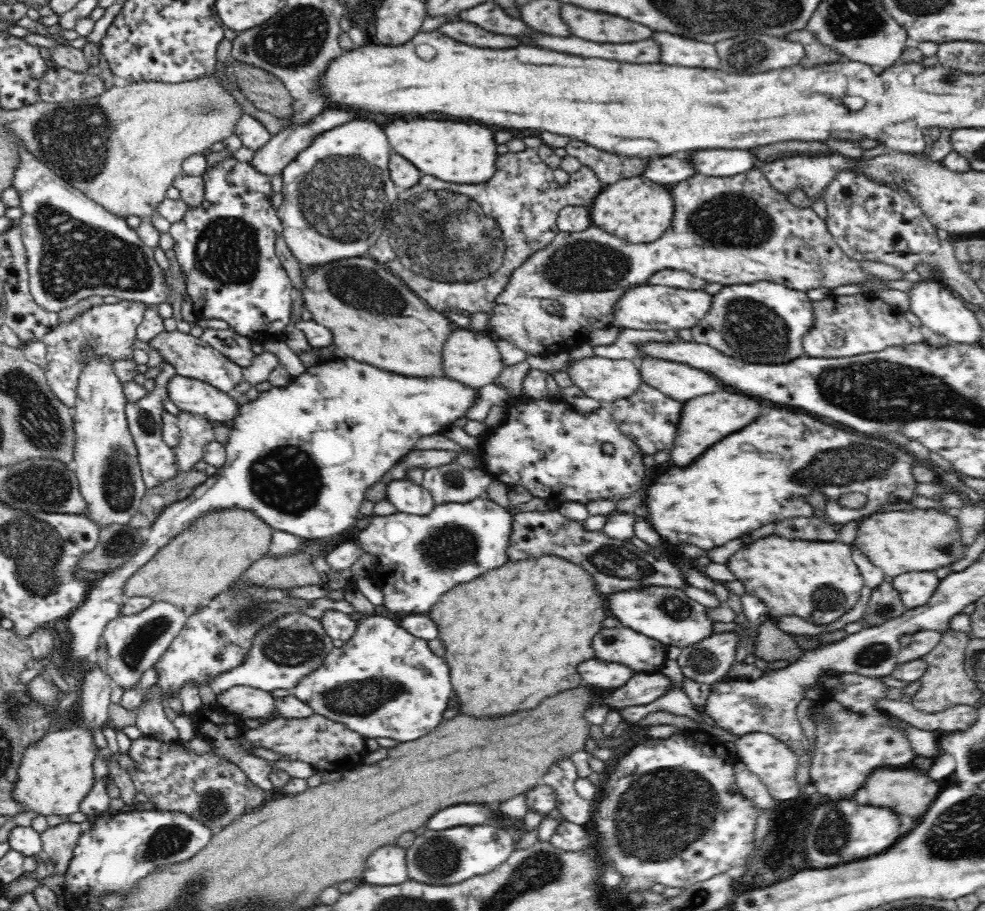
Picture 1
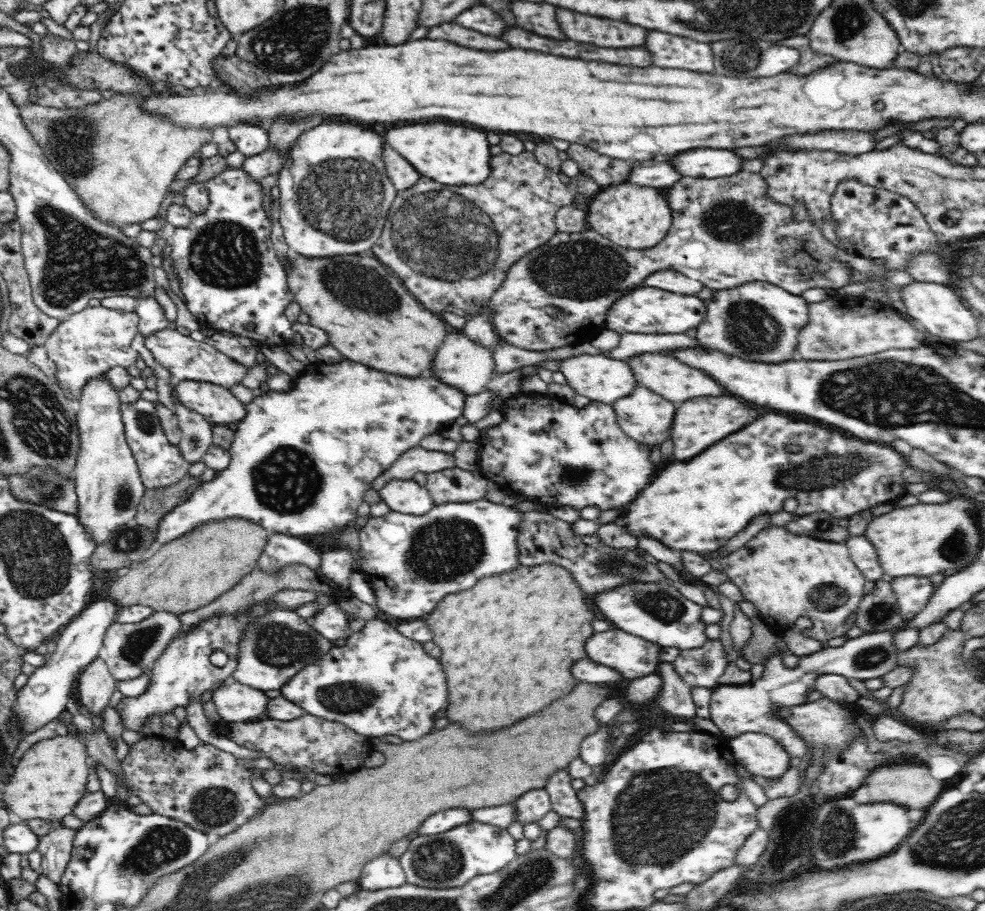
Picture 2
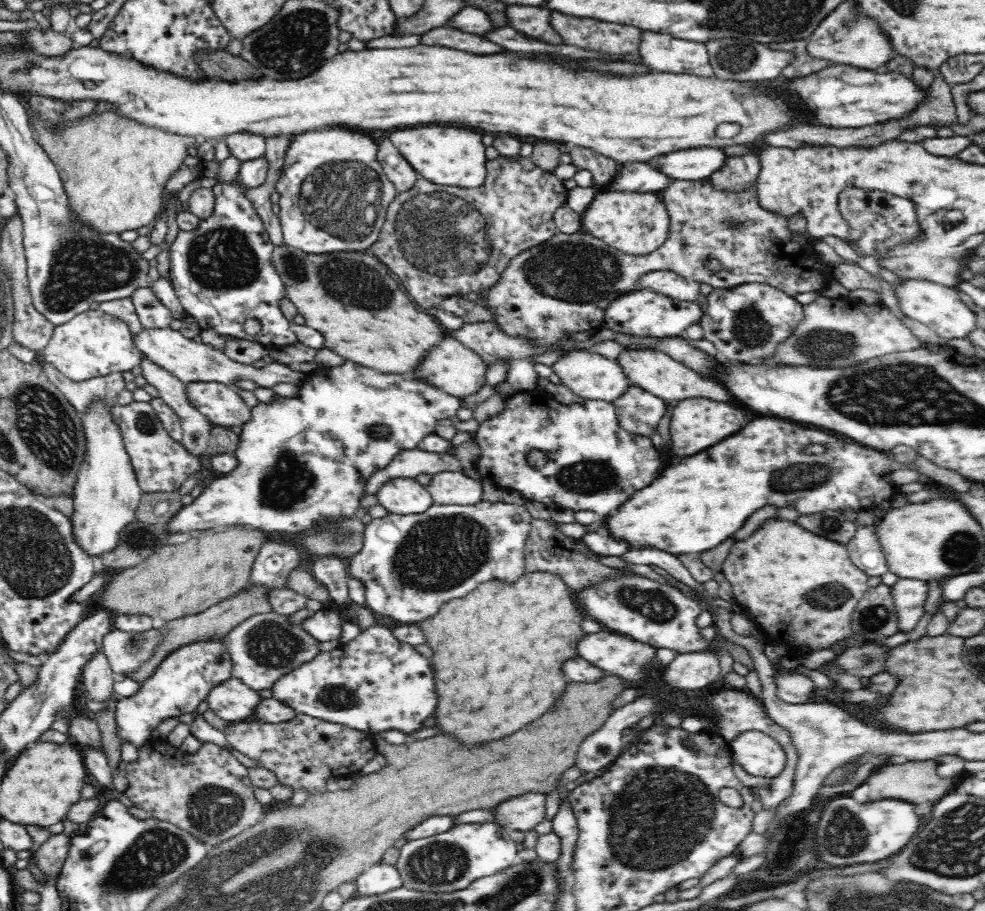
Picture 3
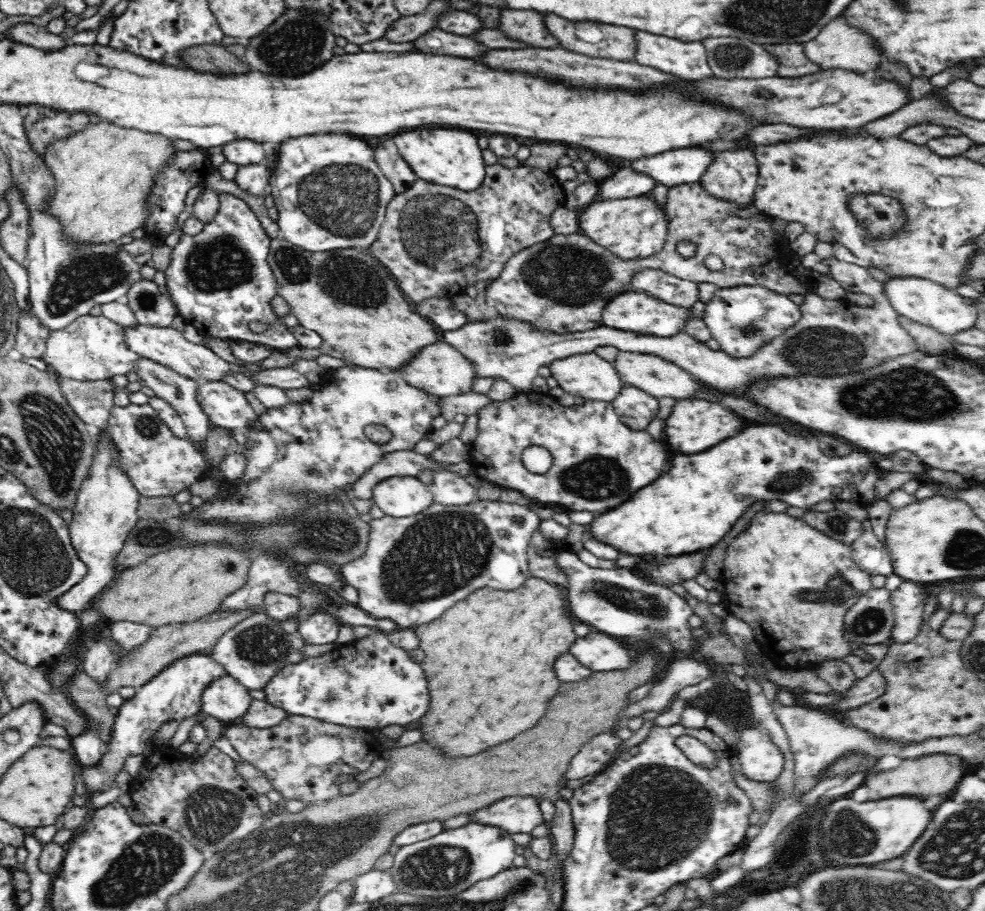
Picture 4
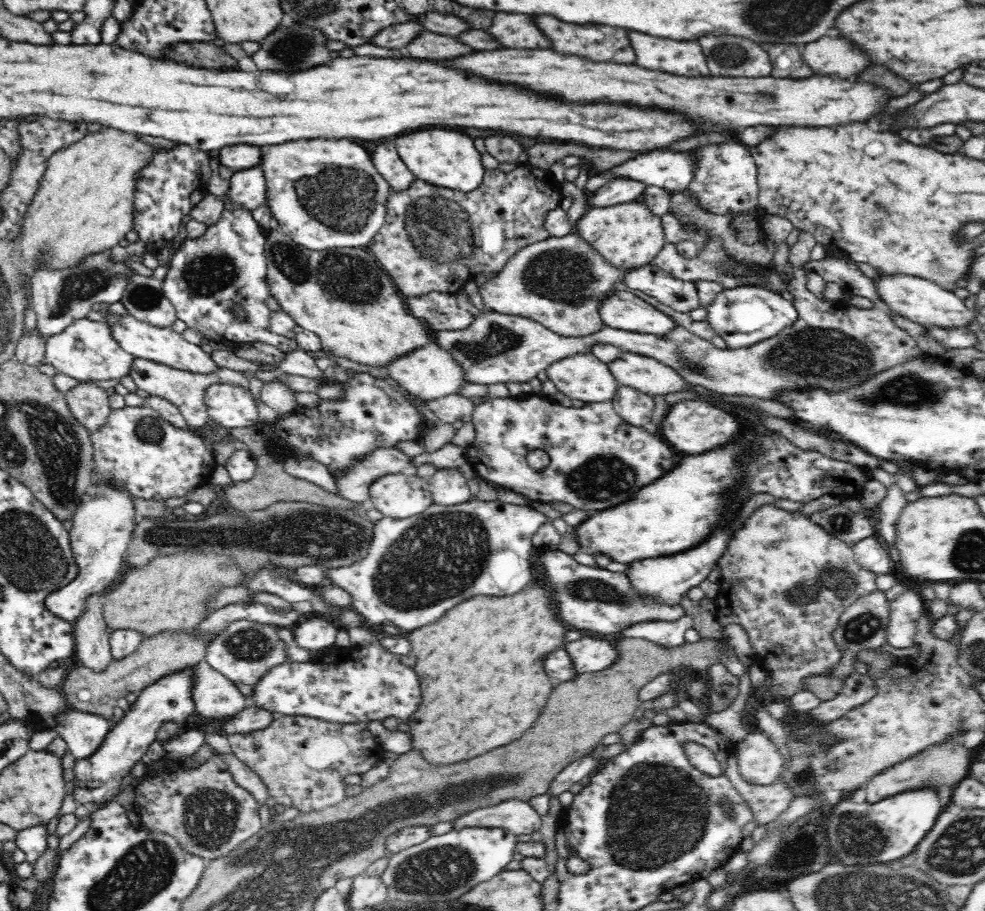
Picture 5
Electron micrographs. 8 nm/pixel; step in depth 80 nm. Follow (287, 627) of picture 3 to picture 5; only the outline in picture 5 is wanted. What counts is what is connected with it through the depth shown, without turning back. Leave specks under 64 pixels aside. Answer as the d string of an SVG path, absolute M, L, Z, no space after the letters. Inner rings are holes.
M248 619L230 622L206 650L204 660L218 672L227 676L230 680L246 686L256 686L258 680L274 666L286 663L290 660L288 648L296 645L295 641L288 644L280 638L278 626Z

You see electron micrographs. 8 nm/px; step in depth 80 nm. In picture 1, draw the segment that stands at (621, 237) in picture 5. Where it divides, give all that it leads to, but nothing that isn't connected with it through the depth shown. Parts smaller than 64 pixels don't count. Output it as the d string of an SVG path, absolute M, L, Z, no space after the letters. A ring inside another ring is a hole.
M638 175L622 177L594 199L590 206L593 225L600 227L628 241L656 240L670 225L674 216L674 197L670 186L665 186Z

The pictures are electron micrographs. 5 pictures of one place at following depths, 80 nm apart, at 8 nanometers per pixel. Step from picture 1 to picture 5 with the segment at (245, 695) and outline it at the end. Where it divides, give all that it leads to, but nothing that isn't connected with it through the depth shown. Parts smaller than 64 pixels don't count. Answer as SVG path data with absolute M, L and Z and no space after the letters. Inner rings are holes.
M205 660L196 665L194 703L198 714L215 718L232 718L249 705L233 680L214 670Z

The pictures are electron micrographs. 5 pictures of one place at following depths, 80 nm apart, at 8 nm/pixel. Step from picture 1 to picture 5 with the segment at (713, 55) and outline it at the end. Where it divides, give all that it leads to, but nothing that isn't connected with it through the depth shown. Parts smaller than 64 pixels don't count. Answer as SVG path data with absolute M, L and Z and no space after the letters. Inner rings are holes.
M632 32L632 46L636 48L636 64L656 68L678 76L710 76L702 45L698 42L678 42L642 32Z

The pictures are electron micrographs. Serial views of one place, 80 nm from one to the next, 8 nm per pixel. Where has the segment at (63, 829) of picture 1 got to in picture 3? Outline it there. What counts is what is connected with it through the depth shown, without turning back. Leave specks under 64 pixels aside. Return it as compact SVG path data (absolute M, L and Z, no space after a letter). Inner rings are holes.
M62 831L59 834L52 833L40 844L40 849L36 852L37 866L48 884L56 885L59 880L65 860L68 859L71 838Z

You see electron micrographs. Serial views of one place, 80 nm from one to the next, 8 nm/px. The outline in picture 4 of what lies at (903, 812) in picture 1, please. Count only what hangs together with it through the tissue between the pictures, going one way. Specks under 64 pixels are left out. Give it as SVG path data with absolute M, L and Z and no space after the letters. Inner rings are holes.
M932 754L916 760L904 759L896 768L882 770L874 776L865 777L866 784L870 788L870 801L892 798L892 796L912 796L918 800L926 800L930 796L951 795L964 776L963 764L964 761L951 754Z

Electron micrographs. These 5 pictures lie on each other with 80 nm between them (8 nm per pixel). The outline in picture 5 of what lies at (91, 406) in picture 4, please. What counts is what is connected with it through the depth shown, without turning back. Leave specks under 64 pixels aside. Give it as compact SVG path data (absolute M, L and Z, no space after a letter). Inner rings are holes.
M80 383L70 388L65 398L75 418L92 434L106 424L113 410L110 405L111 391L99 384Z

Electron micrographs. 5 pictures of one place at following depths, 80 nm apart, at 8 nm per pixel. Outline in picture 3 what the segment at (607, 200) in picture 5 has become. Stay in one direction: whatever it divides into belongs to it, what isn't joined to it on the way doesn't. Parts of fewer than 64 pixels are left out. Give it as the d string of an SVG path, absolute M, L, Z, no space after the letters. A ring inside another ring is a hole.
M636 162L624 164L620 176L609 185L608 189L661 193L672 181L672 177L662 167L650 162Z

